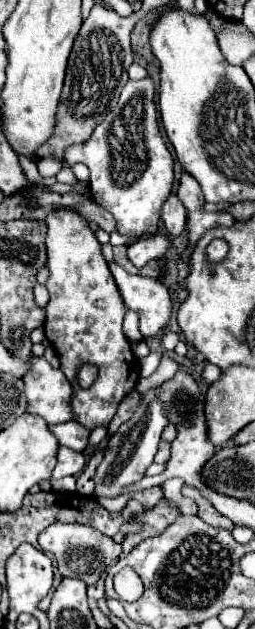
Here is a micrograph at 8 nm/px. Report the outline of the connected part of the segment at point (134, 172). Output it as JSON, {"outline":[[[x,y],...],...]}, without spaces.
{"outline":[[[152,79],[128,81],[118,105],[94,129],[88,143],[66,149],[66,163],[84,163],[90,169],[90,193],[102,209],[112,213],[120,235],[140,239],[150,231],[158,231],[160,207],[174,183],[174,161],[156,123]]]}

